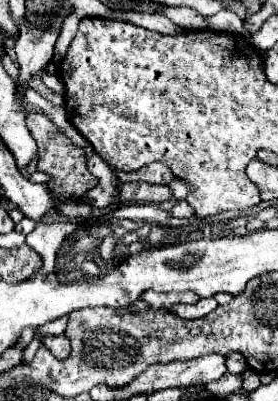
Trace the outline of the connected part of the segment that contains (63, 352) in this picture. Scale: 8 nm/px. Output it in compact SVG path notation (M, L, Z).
M65 335L45 337L45 339L43 339L43 345L45 345L53 355L57 355L57 359L67 359L67 355L71 353L71 345L69 345L69 339L67 339Z

